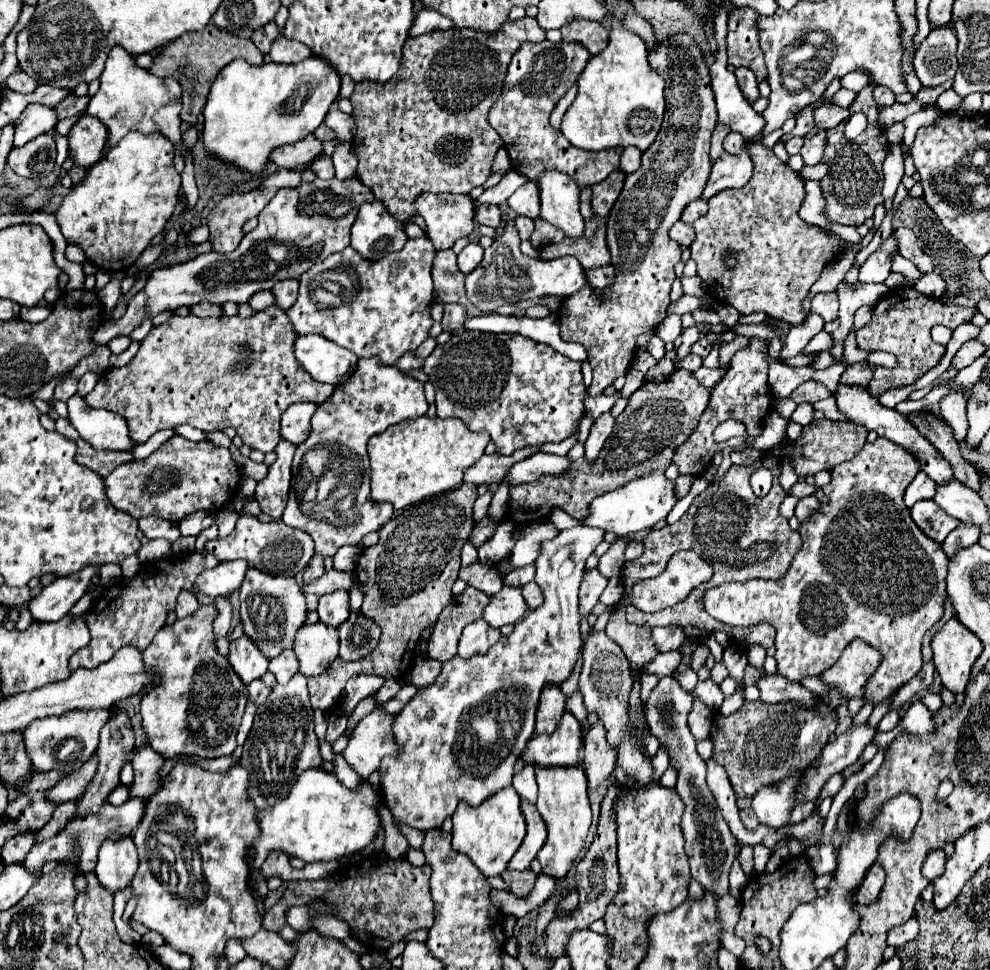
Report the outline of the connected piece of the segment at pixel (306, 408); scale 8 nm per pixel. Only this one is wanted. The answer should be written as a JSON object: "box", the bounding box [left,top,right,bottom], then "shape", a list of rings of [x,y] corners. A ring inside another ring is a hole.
{"box":[281,402,315,444],"shape":[[[301,402],[301,404],[291,404],[285,410],[285,416],[281,416],[281,440],[287,440],[291,444],[301,444],[309,436],[311,428],[311,416],[315,412],[315,404]]]}

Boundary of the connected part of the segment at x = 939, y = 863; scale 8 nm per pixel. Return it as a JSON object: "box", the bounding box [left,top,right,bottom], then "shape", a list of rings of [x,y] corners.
{"box":[923,850,947,882],"shape":[[[943,850],[931,852],[923,864],[923,876],[929,882],[933,882],[937,876],[941,876],[941,872],[945,872],[945,862],[947,862],[947,856]]]}

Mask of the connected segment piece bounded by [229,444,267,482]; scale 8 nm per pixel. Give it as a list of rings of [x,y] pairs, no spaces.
[[[233,444],[229,446],[229,450],[231,450],[235,462],[239,464],[243,476],[249,476],[249,478],[253,478],[253,480],[257,480],[257,482],[267,476],[267,466],[265,466],[265,464],[257,464],[257,462],[253,462],[253,460],[249,460],[249,458],[243,458]]]

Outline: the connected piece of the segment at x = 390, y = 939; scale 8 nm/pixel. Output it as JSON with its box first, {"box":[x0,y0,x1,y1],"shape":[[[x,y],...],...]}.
{"box":[265,858,433,950],"shape":[[[363,858],[357,866],[357,872],[349,868],[341,868],[323,880],[295,880],[287,882],[287,890],[277,904],[273,904],[265,918],[265,930],[279,932],[287,924],[287,910],[297,904],[309,904],[313,900],[321,900],[333,908],[333,914],[349,924],[351,938],[361,940],[365,948],[383,950],[403,940],[405,934],[425,928],[429,930],[433,924],[433,900],[429,892],[429,876],[431,868],[425,864],[421,868],[413,866],[405,858],[391,860],[385,858],[377,864],[377,858]]]}

